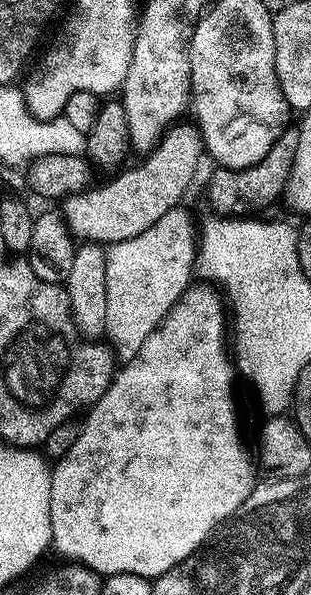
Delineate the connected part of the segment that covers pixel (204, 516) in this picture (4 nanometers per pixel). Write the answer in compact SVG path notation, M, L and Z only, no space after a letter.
M195 287L188 288L181 300L179 300L179 302L177 302L169 311L169 315L162 324L160 324L158 328L155 329L153 335L145 341L144 346L141 347L141 351L137 351L137 355L133 360L126 362L126 364L116 372L115 378L111 381L111 386L105 391L105 395L101 395L101 399L97 399L97 403L86 410L85 418L87 417L87 426L76 435L75 442L64 451L63 458L57 463L54 462L51 471L51 498L49 499L51 544L54 552L57 551L61 556L68 557L65 558L68 562L83 565L84 568L91 569L94 573L100 575L106 575L108 573L128 573L129 575L141 575L148 579L157 578L165 571L169 571L175 565L180 565L180 563L189 555L193 555L197 550L202 549L209 534L211 534L211 532L213 532L226 517L232 517L237 510L243 508L244 503L249 499L252 489L254 489L257 484L257 476L255 477L256 470L253 468L252 454L251 457L247 454L247 449L243 446L242 439L239 438L239 417L235 414L235 381L237 382L237 373L233 368L232 358L229 356L229 341L225 336L225 321L223 325L223 309L225 313L225 305L218 296L216 297L217 298L215 298L207 289L195 289Z

